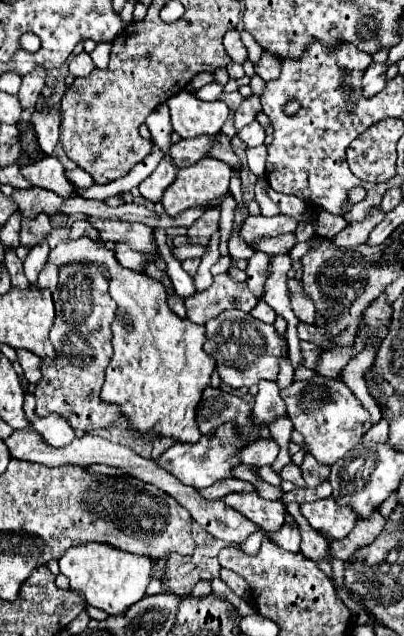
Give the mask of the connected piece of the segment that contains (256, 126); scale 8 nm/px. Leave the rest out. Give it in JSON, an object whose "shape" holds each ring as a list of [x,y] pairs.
{"shape":[[[253,120],[251,124],[243,126],[237,132],[237,136],[247,144],[247,148],[255,148],[255,146],[263,144],[263,140],[265,140],[265,128],[257,120]]]}

